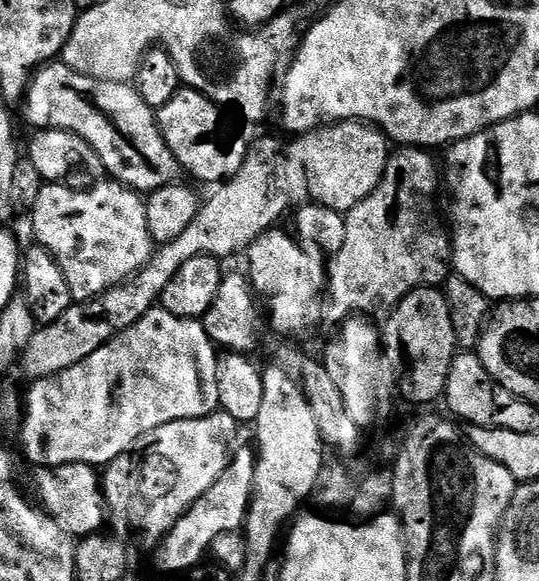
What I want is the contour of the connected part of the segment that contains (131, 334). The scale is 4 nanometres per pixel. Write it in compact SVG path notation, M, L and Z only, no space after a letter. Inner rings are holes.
M155 307L144 315L128 331L116 335L100 351L92 351L84 363L76 363L76 367L68 367L68 371L60 371L51 377L45 377L39 381L33 382L29 386L30 390L24 397L24 412L21 414L22 421L22 449L26 452L26 457L38 467L53 467L55 465L67 465L68 463L84 463L95 467L105 467L110 462L115 461L120 455L124 455L134 444L148 431L156 431L156 427L164 427L164 423L176 423L180 419L200 419L207 417L209 413L219 412L220 391L216 387L216 367L218 366L219 354L216 352L216 346L211 341L210 336L204 331L201 320L180 319L160 307Z

